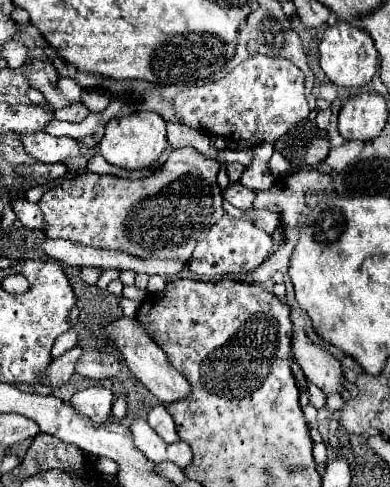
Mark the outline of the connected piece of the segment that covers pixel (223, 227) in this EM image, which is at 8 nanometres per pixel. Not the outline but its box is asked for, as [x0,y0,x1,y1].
[189,214,271,280]

